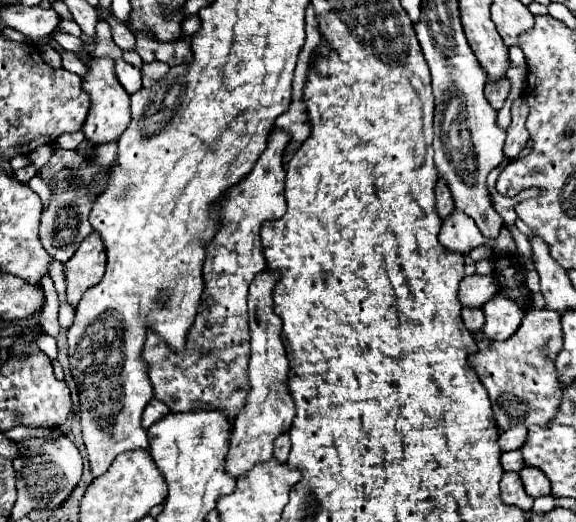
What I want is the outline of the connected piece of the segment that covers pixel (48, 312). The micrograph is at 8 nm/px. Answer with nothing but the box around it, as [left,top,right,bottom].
[39,275,61,337]

